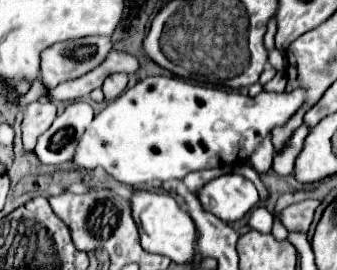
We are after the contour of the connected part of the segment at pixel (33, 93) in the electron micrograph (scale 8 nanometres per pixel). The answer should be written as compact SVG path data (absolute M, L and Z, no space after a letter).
M37 79L37 81L31 85L29 93L23 95L19 101L21 101L21 105L29 105L29 103L33 103L33 101L41 101L41 99L45 99L45 93L47 93L47 89L45 89L43 83L39 83L39 79Z

